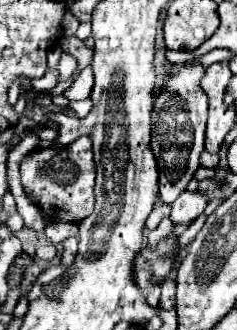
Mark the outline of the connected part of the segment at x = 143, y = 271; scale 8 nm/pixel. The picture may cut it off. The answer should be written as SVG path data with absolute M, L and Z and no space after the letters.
M170 233L160 239L156 247L146 245L134 259L134 283L140 291L150 291L156 285L162 285L170 273L180 265L178 257L178 235Z

